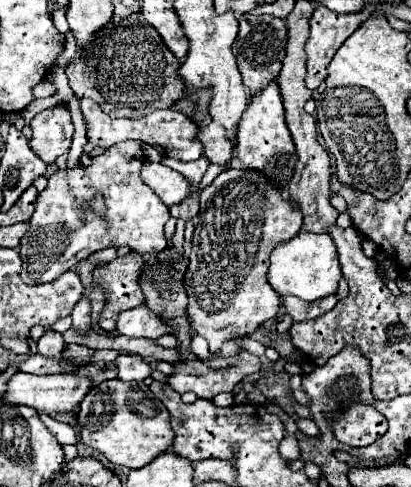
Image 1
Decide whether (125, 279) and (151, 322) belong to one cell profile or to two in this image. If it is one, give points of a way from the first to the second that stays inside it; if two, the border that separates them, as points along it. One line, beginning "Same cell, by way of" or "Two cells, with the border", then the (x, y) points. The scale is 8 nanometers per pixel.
Two cells, with the border (116, 330), (116, 320), (118, 320), (118, 316), (123, 311), (128, 311), (129, 309), (134, 309), (135, 307), (144, 304)

